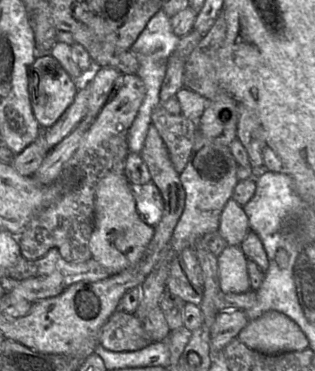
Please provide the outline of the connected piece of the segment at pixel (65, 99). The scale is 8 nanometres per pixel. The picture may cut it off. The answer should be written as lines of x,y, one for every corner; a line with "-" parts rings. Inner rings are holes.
51,55
37,57
28,69
28,93
41,128
53,125
76,96
76,82

